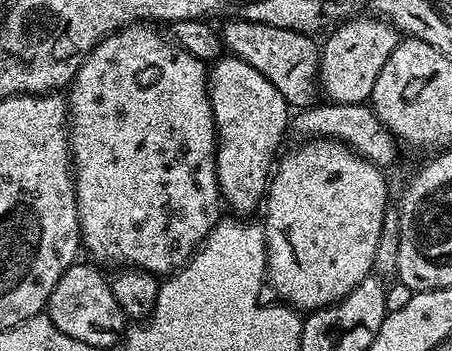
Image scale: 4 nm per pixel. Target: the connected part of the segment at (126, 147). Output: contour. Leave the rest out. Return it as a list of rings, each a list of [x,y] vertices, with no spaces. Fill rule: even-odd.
[[[136,24],[136,25],[133,25],[133,26],[124,26],[124,27],[123,27],[123,29],[121,29],[121,30],[118,30],[118,32],[116,32],[116,33],[115,33],[115,34],[111,34],[111,35],[110,35],[110,36],[109,36],[109,37],[108,37],[108,38],[103,38],[103,39],[101,39],[101,40],[100,40],[100,42],[99,42],[99,43],[97,43],[97,45],[96,45],[96,46],[94,46],[94,47],[93,47],[93,48],[92,48],[92,49],[91,49],[91,54],[90,54],[90,56],[88,56],[88,58],[86,58],[86,59],[85,59],[85,60],[84,60],[84,62],[83,62],[83,63],[82,63],[82,64],[81,64],[81,68],[80,68],[80,69],[79,69],[79,71],[78,71],[78,72],[77,72],[77,73],[75,73],[75,79],[74,79],[74,80],[73,80],[73,81],[71,81],[71,85],[70,85],[70,87],[69,87],[69,145],[70,145],[70,147],[71,147],[71,165],[72,165],[72,167],[73,167],[73,177],[74,177],[74,179],[75,179],[75,199],[76,199],[76,200],[77,200],[77,216],[78,216],[78,217],[79,217],[79,236],[80,236],[80,239],[81,239],[81,246],[82,246],[82,249],[83,249],[83,250],[84,250],[84,251],[86,251],[86,253],[87,253],[87,250],[88,250],[88,252],[89,252],[89,253],[91,253],[91,254],[92,254],[92,256],[93,256],[93,257],[95,257],[95,258],[96,258],[96,259],[95,259],[95,258],[92,258],[92,259],[94,259],[94,261],[95,261],[95,262],[96,262],[96,263],[99,263],[99,264],[104,264],[104,263],[103,263],[103,262],[123,262],[123,263],[119,263],[119,264],[126,264],[126,265],[127,265],[127,266],[128,266],[128,267],[131,267],[131,268],[138,268],[138,269],[140,269],[140,270],[147,270],[147,271],[149,271],[149,273],[150,273],[150,274],[153,274],[153,275],[156,275],[156,276],[171,276],[171,275],[174,275],[174,274],[175,274],[175,273],[176,273],[176,272],[178,272],[178,271],[180,271],[180,270],[182,270],[182,269],[184,269],[184,267],[186,267],[186,265],[187,265],[187,263],[188,263],[188,262],[190,262],[190,261],[192,261],[192,259],[194,259],[194,257],[195,257],[195,252],[196,252],[196,250],[198,250],[198,249],[199,249],[199,247],[200,247],[200,246],[202,246],[202,245],[203,245],[203,241],[204,241],[204,240],[205,240],[205,239],[206,239],[206,238],[207,238],[207,237],[209,237],[209,235],[210,235],[210,233],[211,233],[211,231],[212,231],[212,230],[214,230],[214,229],[216,229],[216,226],[217,226],[217,223],[218,223],[218,222],[219,222],[219,221],[220,221],[220,218],[221,218],[221,215],[219,215],[219,210],[220,210],[220,211],[221,211],[221,199],[220,199],[220,196],[219,196],[219,181],[218,181],[218,180],[217,180],[217,176],[216,176],[216,175],[215,175],[215,117],[214,117],[214,116],[213,116],[213,108],[212,108],[212,107],[211,107],[211,101],[210,101],[210,100],[209,100],[209,92],[208,92],[208,91],[207,91],[207,76],[208,76],[208,73],[209,73],[209,70],[208,70],[208,67],[207,67],[207,66],[206,66],[206,65],[205,65],[205,63],[203,63],[203,62],[202,62],[202,61],[201,61],[201,60],[197,60],[197,56],[193,56],[193,55],[192,55],[192,54],[190,54],[190,53],[189,53],[189,52],[185,52],[185,51],[184,51],[184,50],[182,50],[182,49],[181,49],[181,48],[180,48],[180,46],[177,46],[177,45],[175,45],[175,43],[174,43],[174,41],[171,41],[171,40],[168,40],[168,39],[167,39],[167,42],[166,42],[166,40],[165,40],[165,39],[163,39],[163,38],[162,38],[162,36],[161,36],[161,35],[159,35],[159,34],[158,34],[158,32],[157,32],[157,31],[155,31],[155,30],[154,30],[154,29],[155,29],[155,30],[158,30],[158,29],[156,29],[156,27],[155,27],[155,26],[154,26],[154,25],[151,25],[151,24]]]

